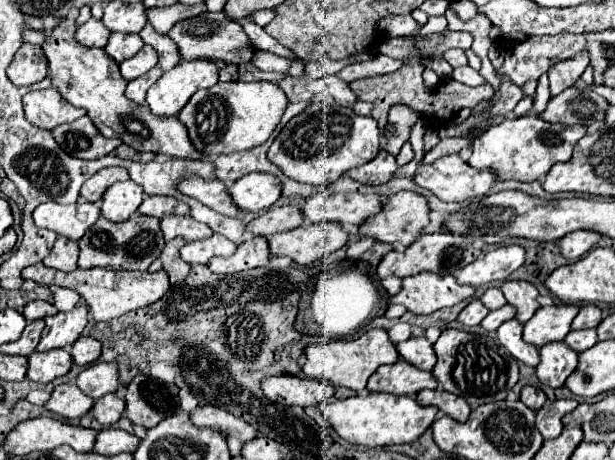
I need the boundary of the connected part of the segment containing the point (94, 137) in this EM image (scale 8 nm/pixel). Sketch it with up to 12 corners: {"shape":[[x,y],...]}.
{"shape":[[88,116],[52,134],[66,154],[102,158],[122,144],[102,138]]}

